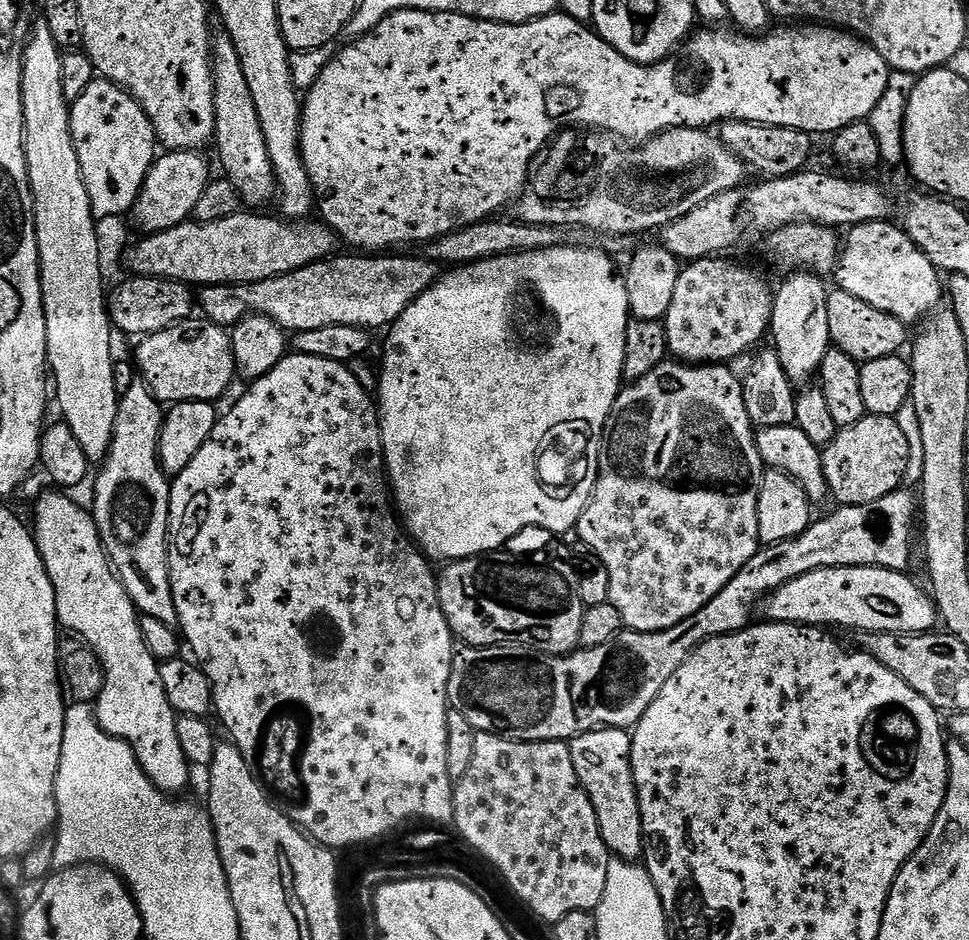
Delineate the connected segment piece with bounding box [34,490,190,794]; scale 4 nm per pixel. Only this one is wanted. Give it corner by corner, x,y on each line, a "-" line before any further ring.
51,491
36,504
34,535
54,586
57,621
95,650
104,671
104,685
94,701
96,720
106,734
128,741
154,787
165,794
183,793
180,791
188,784
190,765
178,743
178,713
170,706
166,690
162,690
160,664
146,650
134,602
104,551
91,511
75,504
68,497
71,495

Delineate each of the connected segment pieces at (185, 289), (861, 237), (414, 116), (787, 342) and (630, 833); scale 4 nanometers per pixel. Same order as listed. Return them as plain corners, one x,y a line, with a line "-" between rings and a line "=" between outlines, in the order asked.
132,276
125,279
115,287
108,296
108,317
113,327
120,333
143,338
166,330
175,324
181,324
183,320
189,319
194,312
194,292
189,285
180,284
177,280
167,280
166,278
154,278
153,276
=
875,220
847,229
848,241
846,239
843,241
834,279
837,280
835,283
839,288
854,294
854,298
862,298
862,302
870,302
874,310
882,310
898,318
905,326
912,326
912,323
913,325
917,323
916,316
927,318
941,307
942,276
932,265
930,258
926,258
926,254
922,254
919,246
904,233
903,227
899,223
892,223
888,220
=
402,10
401,12
391,12
388,17
382,22
378,22
378,26
373,32
367,34
360,40
353,40
345,43
344,49
340,53
333,55
328,65
319,74
317,81
314,82
311,89
306,92
302,100
302,111
300,113
300,153
304,159
306,170
310,174
310,182
314,193
315,203
318,205
318,216
323,223
327,224
341,241
344,240
349,244
349,249
363,250
368,254
380,254
385,250
396,250
399,244
417,244
423,246
430,240
437,240
439,236
450,234
459,228
465,228
471,224
477,224
483,220
493,219
504,207
511,205
513,202
520,199
520,193
523,192
525,184
528,182
528,168
532,165
533,158
538,155
543,148
548,147
554,134
561,130
571,129
573,126
579,126
584,130
599,130
605,134
611,134
624,142
647,142
654,136
660,135
661,132
668,131
669,128
702,128
707,129
708,124
713,126
719,125
721,122
730,120
745,120
751,124
769,124
770,126
782,126
783,128
797,128
809,134
817,134
816,132
828,132
827,134
835,134
841,132
846,126
850,126
859,120
867,120
871,116
874,106
878,106
878,102
882,98
882,94
886,94
886,82
890,82
893,69
888,67
886,58
882,58
882,54
878,50
874,50
874,46
870,46
865,40
859,36
847,31
841,30
835,26
784,26
788,28
780,28
769,31
767,34
737,34
735,31
724,32
728,30
717,30
715,27
708,26
699,32
693,31
689,35
686,43
683,45
681,54
673,55
667,60
660,61
659,64
639,64
630,58
626,58
622,54
618,54
618,50
614,50
614,46
610,46
601,38
601,36
593,30
585,21
575,20
569,16
565,16
563,12
557,10
549,12
542,18
531,20
525,24
500,24
497,20
477,20
475,16
463,16
461,12
423,12
422,10
=
797,271
785,280
788,281
780,289
777,287
772,297
770,339
793,385
804,386
811,381
808,380
811,376
813,379
819,373
822,358
826,358
832,347
830,321
826,315
829,289
824,288
825,281
821,277
811,272
=
597,726
592,732
572,737
568,749
570,758
574,758
574,770
578,770
578,782
582,782
594,806
594,814
598,814
602,842
606,842
613,857
639,861
644,854
644,831
638,790
632,773
631,735
622,728

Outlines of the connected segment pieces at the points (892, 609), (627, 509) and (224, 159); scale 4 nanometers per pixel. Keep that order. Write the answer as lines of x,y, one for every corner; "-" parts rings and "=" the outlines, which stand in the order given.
823,568
822,570
814,570
810,574
802,574
802,578
794,578
794,582
786,582
786,586
782,586
777,592
773,592
771,596
767,597
767,619
778,624
799,624
801,626
837,624
840,628
852,628
851,630
862,632
931,632
938,624
936,604
933,602
931,595
923,587
920,589
910,577
911,575
903,572
891,572
885,568
=
666,358
650,374
631,381
627,386
621,387
620,393
608,415
604,427
604,439
600,441
600,473
596,476
596,489
580,521
576,523
575,531
589,544
591,555
598,557
610,570
610,594
608,603
613,604
622,614
624,628
634,632
657,632
666,630
670,626
678,626
690,614
698,614
760,547
758,534
758,494
765,474
764,463
758,454
756,445
756,432
750,417
746,414
744,401
744,385
739,375
735,376
727,363
685,363
675,358
=
223,30
217,31
212,41
212,97
214,98
214,149
220,155
220,164
224,167
223,175
238,190
241,201
249,209
260,210
263,204
268,204
277,195
276,175
270,162
270,150
266,150
266,134
262,134
262,122
258,122
258,110
254,110
254,94
250,94
250,85
246,82
246,74
242,74
242,62
238,58
238,50
234,50
234,42
230,34

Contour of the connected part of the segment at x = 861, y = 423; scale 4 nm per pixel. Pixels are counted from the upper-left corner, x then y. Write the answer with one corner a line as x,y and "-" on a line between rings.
866,414
854,426
839,429
822,455
824,481
828,483
831,499
836,499
840,506
866,506
878,502
878,498
886,498
886,494
901,491
908,474
910,442
906,442
906,434
902,434
902,426
898,426
894,416

